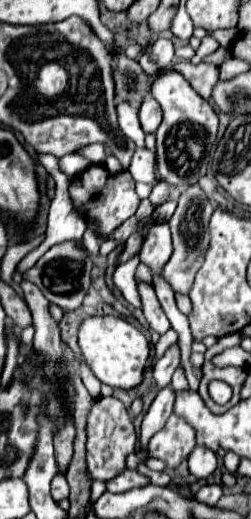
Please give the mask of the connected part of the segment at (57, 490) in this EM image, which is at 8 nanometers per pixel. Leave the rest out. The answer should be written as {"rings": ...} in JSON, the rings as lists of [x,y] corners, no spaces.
{"rings":[[[56,474],[54,480],[52,480],[52,496],[54,496],[54,500],[58,502],[62,498],[68,498],[68,494],[70,494],[70,488],[68,488],[66,478],[62,474]]]}

